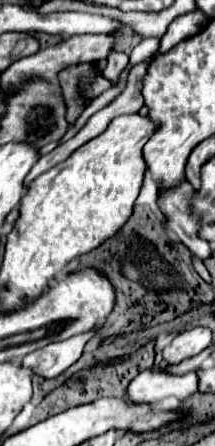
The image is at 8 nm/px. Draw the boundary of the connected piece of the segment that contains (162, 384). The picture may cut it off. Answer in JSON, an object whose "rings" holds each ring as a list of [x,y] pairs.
{"rings":[[[144,370],[128,384],[126,400],[134,404],[154,404],[170,396],[184,400],[196,390],[198,390],[196,372],[172,376],[158,370]]]}

